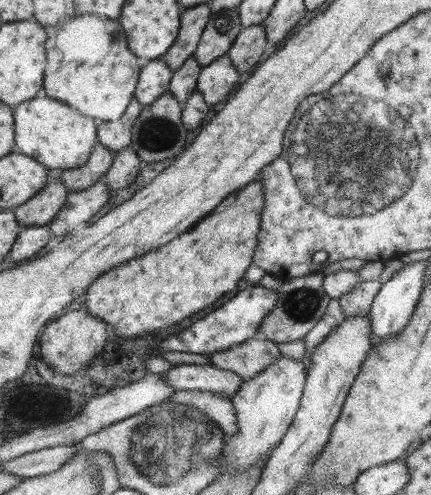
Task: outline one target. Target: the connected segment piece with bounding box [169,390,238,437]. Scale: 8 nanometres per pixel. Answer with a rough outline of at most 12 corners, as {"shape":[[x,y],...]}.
{"shape":[[176,391],[169,402],[204,412],[225,436],[238,431],[230,398],[210,392]]}

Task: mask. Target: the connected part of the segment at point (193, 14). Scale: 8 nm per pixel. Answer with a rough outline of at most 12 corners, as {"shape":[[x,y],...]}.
{"shape":[[208,3],[184,8],[179,39],[163,56],[180,70],[199,48],[211,21]]}

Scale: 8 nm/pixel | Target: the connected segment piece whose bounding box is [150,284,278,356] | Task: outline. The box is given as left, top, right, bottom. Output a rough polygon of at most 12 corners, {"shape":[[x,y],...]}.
{"shape":[[247,286],[150,354],[211,355],[247,342],[277,290]]}

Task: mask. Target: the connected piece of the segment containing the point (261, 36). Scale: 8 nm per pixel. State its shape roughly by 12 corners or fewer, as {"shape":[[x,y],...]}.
{"shape":[[263,25],[243,28],[227,52],[240,72],[259,64],[266,48]]}

